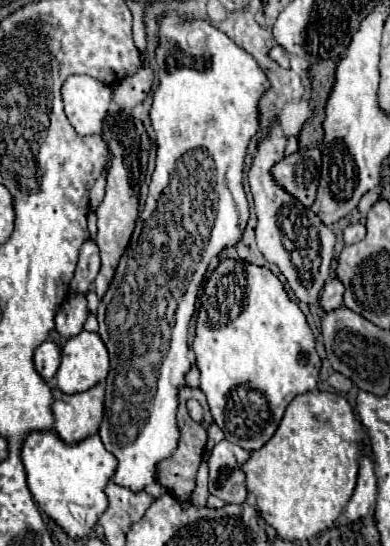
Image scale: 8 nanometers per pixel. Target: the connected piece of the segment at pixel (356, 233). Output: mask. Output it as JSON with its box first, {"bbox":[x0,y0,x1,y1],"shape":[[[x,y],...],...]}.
{"bbox":[343,223,365,245],"shape":[[[355,223],[355,225],[347,225],[345,231],[343,231],[343,241],[345,245],[353,245],[357,241],[361,241],[365,235],[365,227],[361,223]]]}

